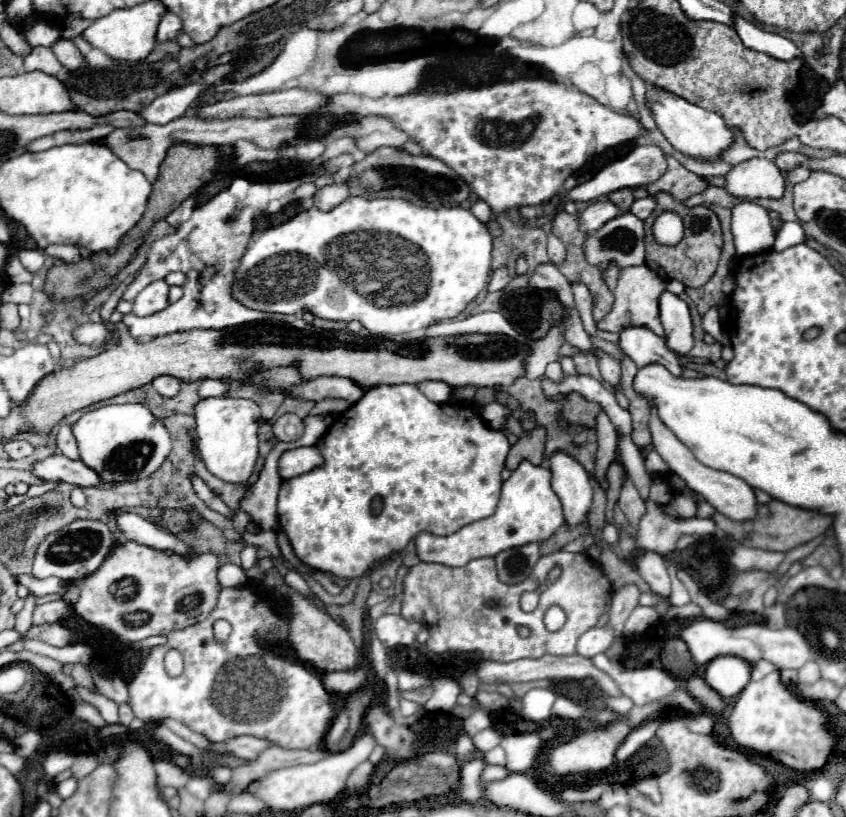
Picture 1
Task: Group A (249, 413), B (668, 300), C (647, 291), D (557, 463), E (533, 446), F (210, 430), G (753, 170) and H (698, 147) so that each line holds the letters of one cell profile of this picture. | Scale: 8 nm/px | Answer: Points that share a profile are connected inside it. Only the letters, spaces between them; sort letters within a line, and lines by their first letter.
A F
B
C
D
E
G
H

